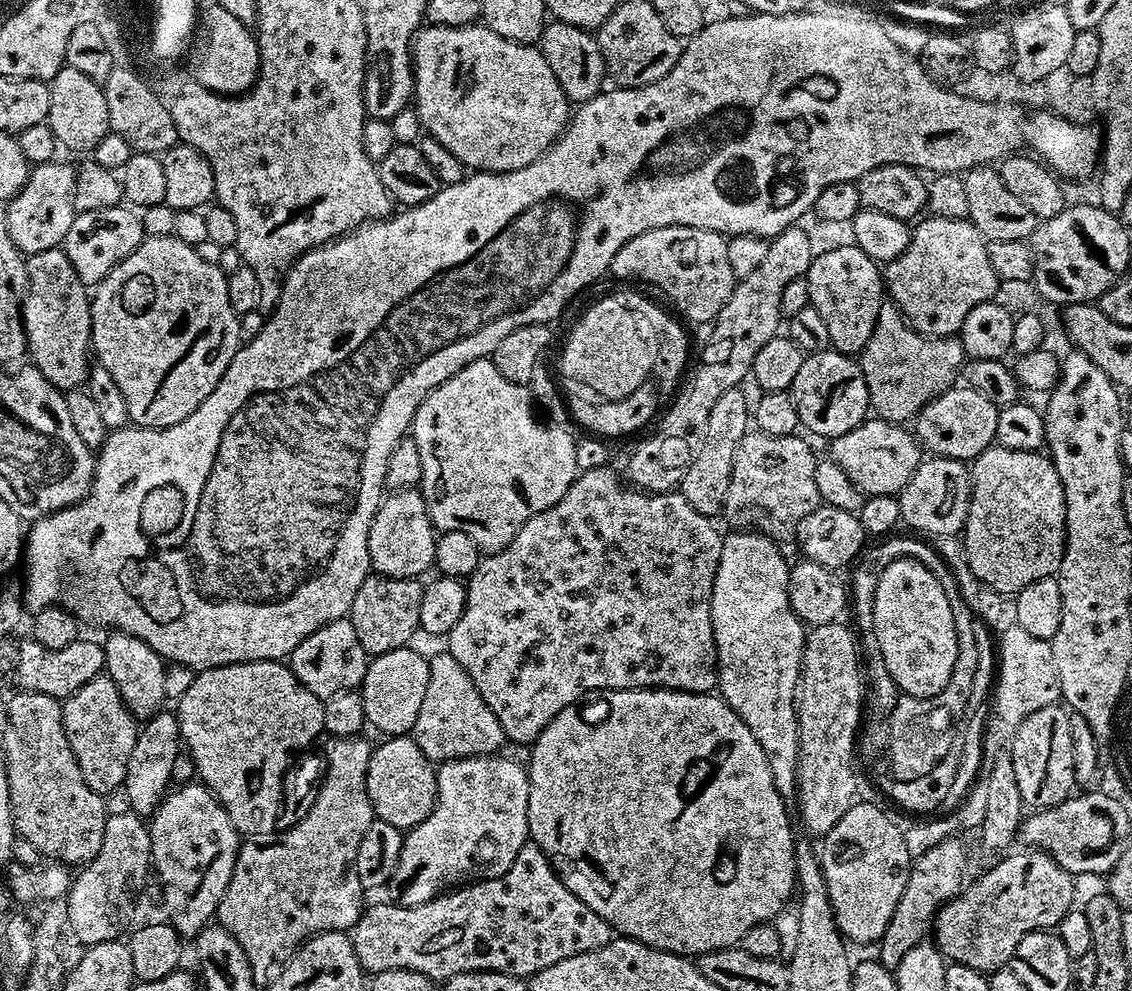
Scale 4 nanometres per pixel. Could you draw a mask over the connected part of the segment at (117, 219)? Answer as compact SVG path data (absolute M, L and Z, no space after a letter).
M128 206L107 208L97 212L80 212L74 226L63 233L62 250L70 258L78 278L89 290L99 288L100 283L117 268L145 240L144 221L128 209Z

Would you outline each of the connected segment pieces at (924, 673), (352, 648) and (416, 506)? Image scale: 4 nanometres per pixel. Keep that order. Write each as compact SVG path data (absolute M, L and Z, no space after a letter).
M899 560L885 568L880 575L876 591L876 631L874 639L880 643L879 654L889 668L894 682L905 696L931 700L945 691L948 683L954 680L954 666L958 662L958 650L962 643L961 633L954 626L954 614L950 610L948 595L940 579L926 566L913 560Z
M348 618L307 636L302 646L298 646L298 650L294 650L290 657L290 667L298 682L302 682L310 694L323 701L334 698L334 694L339 692L363 689L369 663L368 651L362 642L358 642L358 630L354 630Z
M392 494L381 503L380 509L370 530L370 562L372 572L378 576L385 576L387 580L414 580L423 577L423 572L428 567L432 568L436 561L436 545L438 532L430 517L428 507L424 505L423 495L416 494Z

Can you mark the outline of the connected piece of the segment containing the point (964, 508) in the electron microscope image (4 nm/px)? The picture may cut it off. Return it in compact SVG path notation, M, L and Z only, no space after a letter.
M928 458L909 480L907 477L898 497L900 518L905 525L909 524L916 531L913 533L923 534L925 537L959 537L963 533L972 501L972 478L969 465L956 459Z

